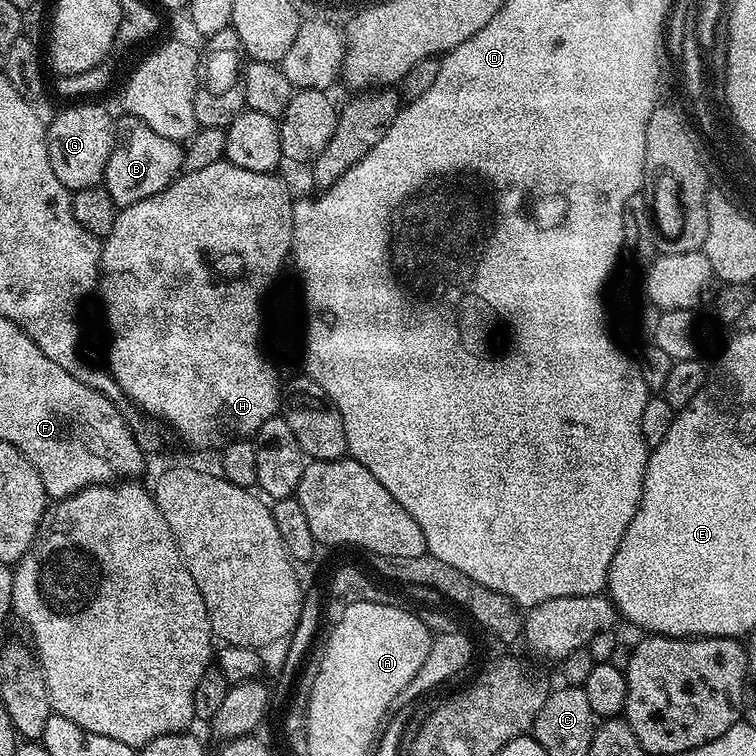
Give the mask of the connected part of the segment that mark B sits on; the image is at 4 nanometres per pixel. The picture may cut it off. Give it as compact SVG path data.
M127 114L121 115L121 117L118 120L116 145L110 154L110 162L106 162L102 181L102 187L108 192L117 209L130 206L134 202L142 202L146 198L158 194L181 175L184 166L184 148L177 141L162 138L162 134L154 134L154 130L150 130L150 126L146 126L146 122L142 122L138 118Z

